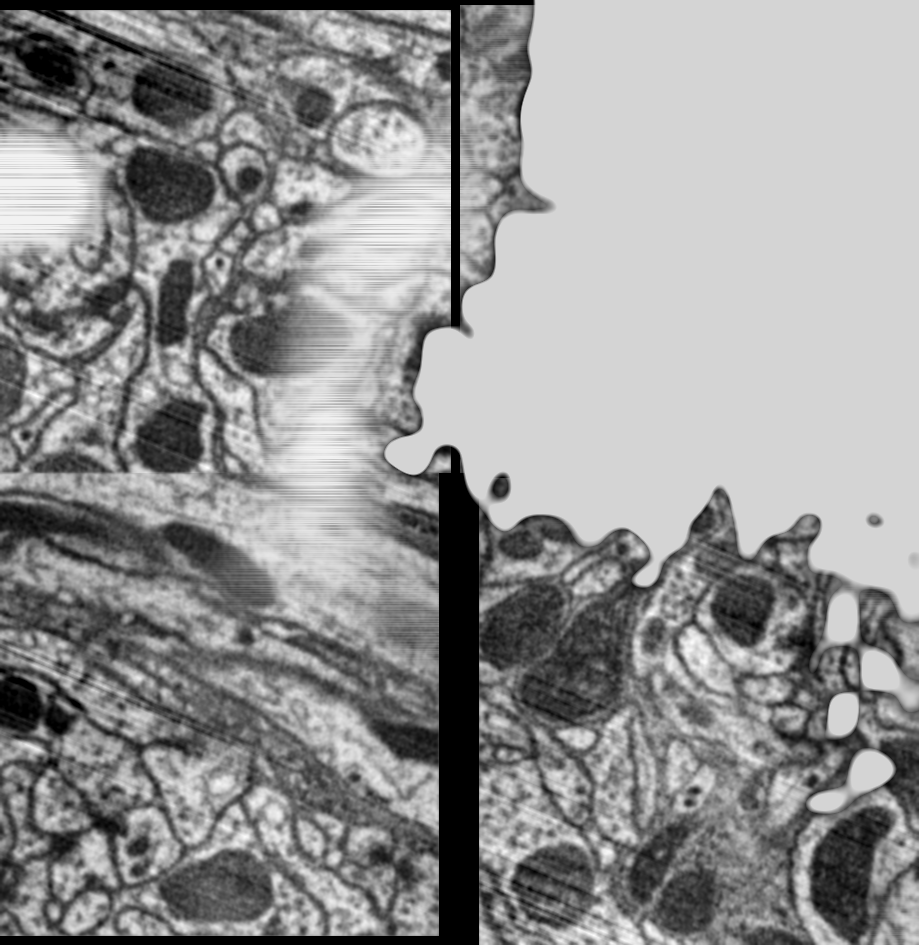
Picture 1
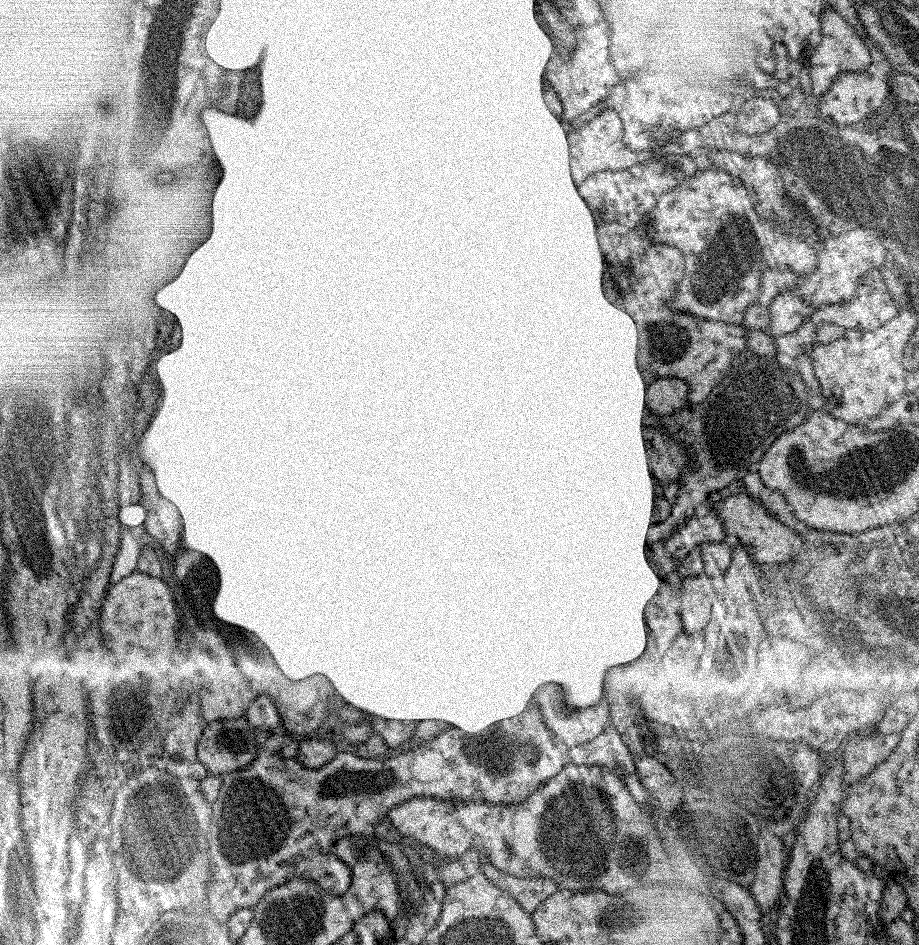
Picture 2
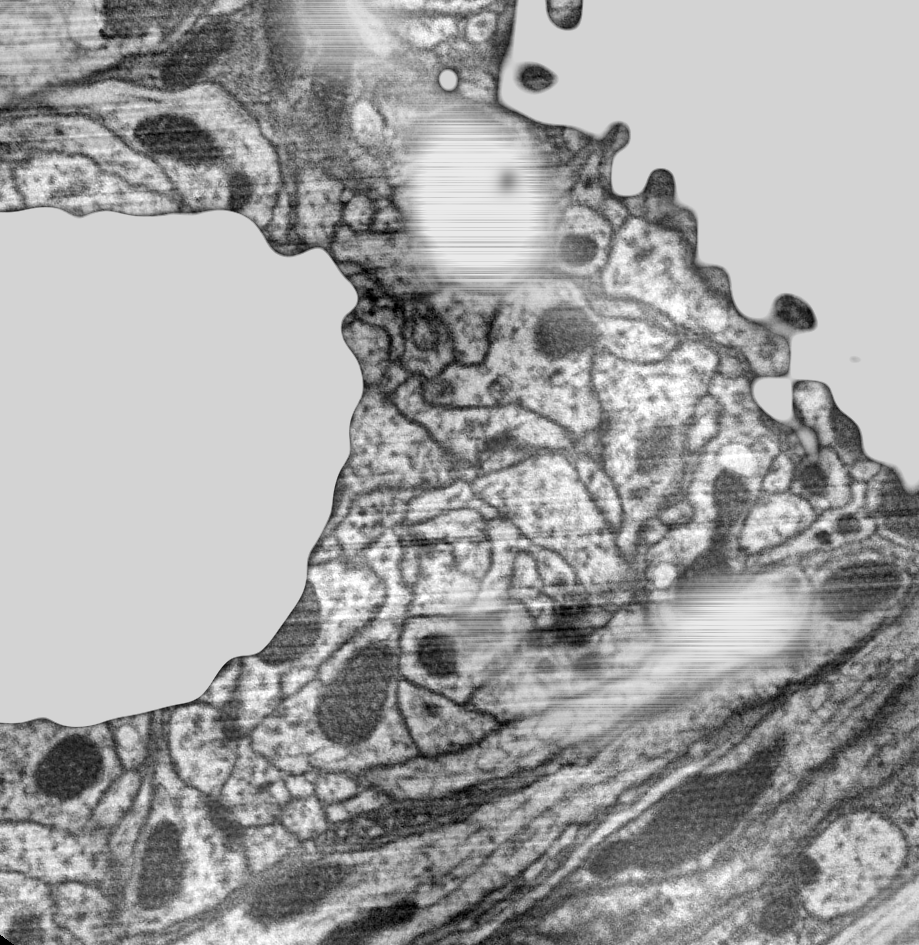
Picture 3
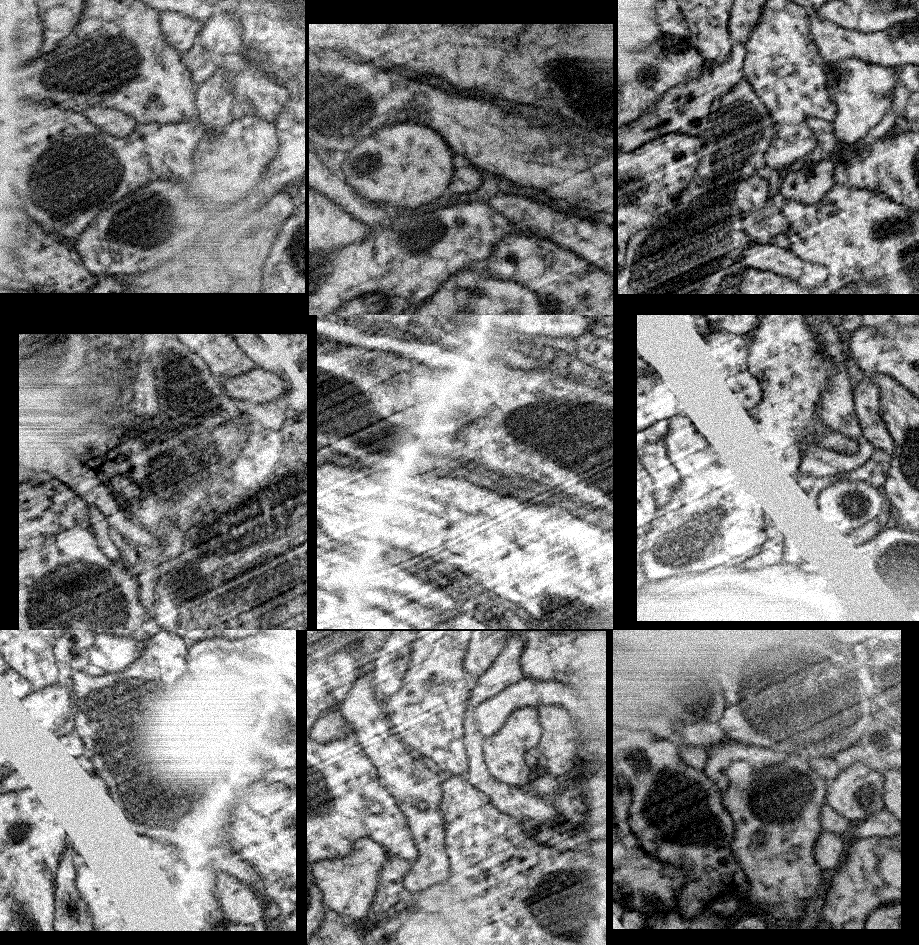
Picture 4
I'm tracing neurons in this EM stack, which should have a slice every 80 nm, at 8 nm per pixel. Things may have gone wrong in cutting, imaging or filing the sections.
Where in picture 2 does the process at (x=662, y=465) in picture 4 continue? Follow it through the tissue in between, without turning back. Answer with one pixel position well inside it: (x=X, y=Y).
(x=529, y=891)

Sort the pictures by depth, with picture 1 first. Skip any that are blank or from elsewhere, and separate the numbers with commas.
1, 2, 3, 4

